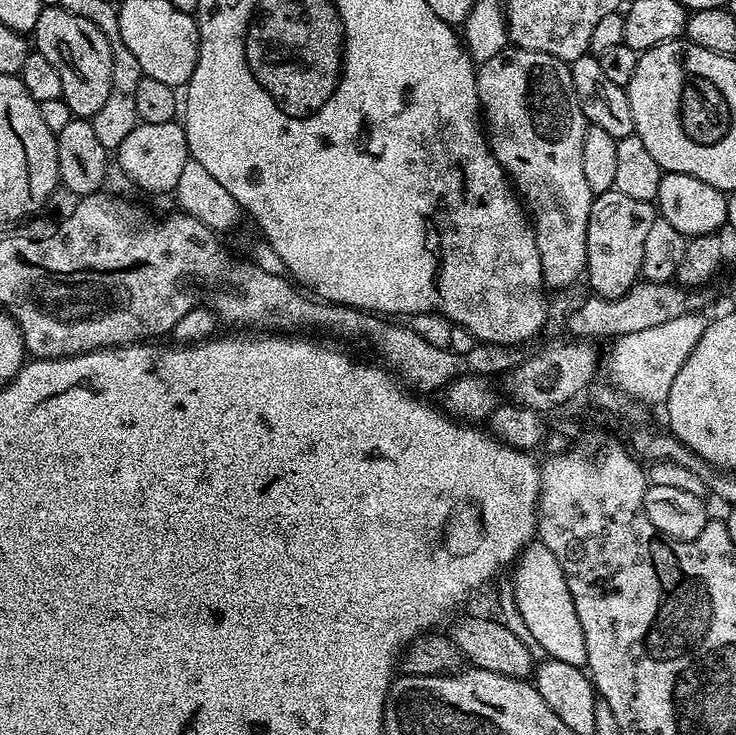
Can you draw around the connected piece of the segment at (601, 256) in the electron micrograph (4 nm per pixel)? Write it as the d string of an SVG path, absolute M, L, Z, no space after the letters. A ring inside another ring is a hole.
M601 192L590 206L590 218L586 226L586 281L597 296L613 300L638 283L642 270L642 242L650 226L658 218L658 209L650 200L626 198L626 194Z

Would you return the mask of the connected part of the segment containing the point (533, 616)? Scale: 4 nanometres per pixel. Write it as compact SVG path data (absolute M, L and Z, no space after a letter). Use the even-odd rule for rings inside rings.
M533 542L517 556L514 571L510 591L516 599L518 614L522 614L522 622L526 622L531 643L537 649L540 647L545 657L584 668L588 662L586 634L582 634L582 622L578 622L578 610L574 610L574 598L570 586L566 586L566 574L558 566L558 558L544 544Z

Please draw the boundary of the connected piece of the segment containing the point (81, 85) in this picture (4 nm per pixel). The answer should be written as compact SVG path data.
M59 6L41 7L34 33L35 51L42 54L54 66L62 82L62 98L70 106L73 117L91 118L106 106L112 85L112 51L106 34L86 18L70 14L70 10Z

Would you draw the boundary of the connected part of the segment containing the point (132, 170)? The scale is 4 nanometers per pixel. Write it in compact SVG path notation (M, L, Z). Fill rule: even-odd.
M137 122L134 130L126 134L125 140L115 149L114 160L120 163L120 168L140 187L148 192L175 193L178 178L189 159L188 143L184 133L183 123L170 122Z

